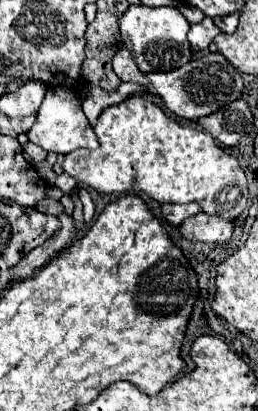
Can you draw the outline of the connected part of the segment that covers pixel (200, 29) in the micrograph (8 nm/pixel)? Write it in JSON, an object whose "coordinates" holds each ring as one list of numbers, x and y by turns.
{"coordinates":[[204,16,202,22,198,22,198,24,190,24,188,42,190,42,192,52,206,50,210,46,210,42,214,40,214,36,218,36,218,34,220,34,218,26,208,16]]}

